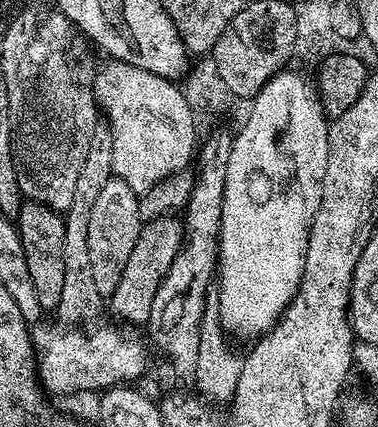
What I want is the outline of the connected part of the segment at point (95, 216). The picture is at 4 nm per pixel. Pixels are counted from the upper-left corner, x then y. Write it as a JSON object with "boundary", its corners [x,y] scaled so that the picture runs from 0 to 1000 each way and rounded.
{"boundary":[[[296,417],[265,447],[262,464],[243,485],[241,515],[230,532],[230,574],[254,677],[278,698],[296,693],[304,670],[315,670],[325,623],[336,623],[336,604],[347,604],[347,585],[357,585],[357,567],[368,557],[378,522],[368,478],[365,452],[352,450],[347,436],[336,436],[336,426]]]}

